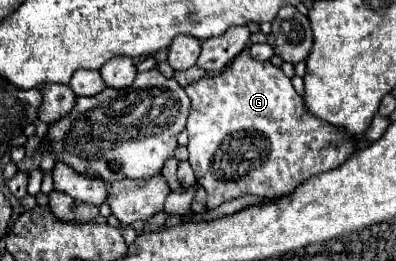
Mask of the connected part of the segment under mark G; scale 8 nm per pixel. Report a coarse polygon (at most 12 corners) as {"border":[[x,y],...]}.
{"border":[[244,49],[186,85],[208,205],[288,195],[358,145]]}

